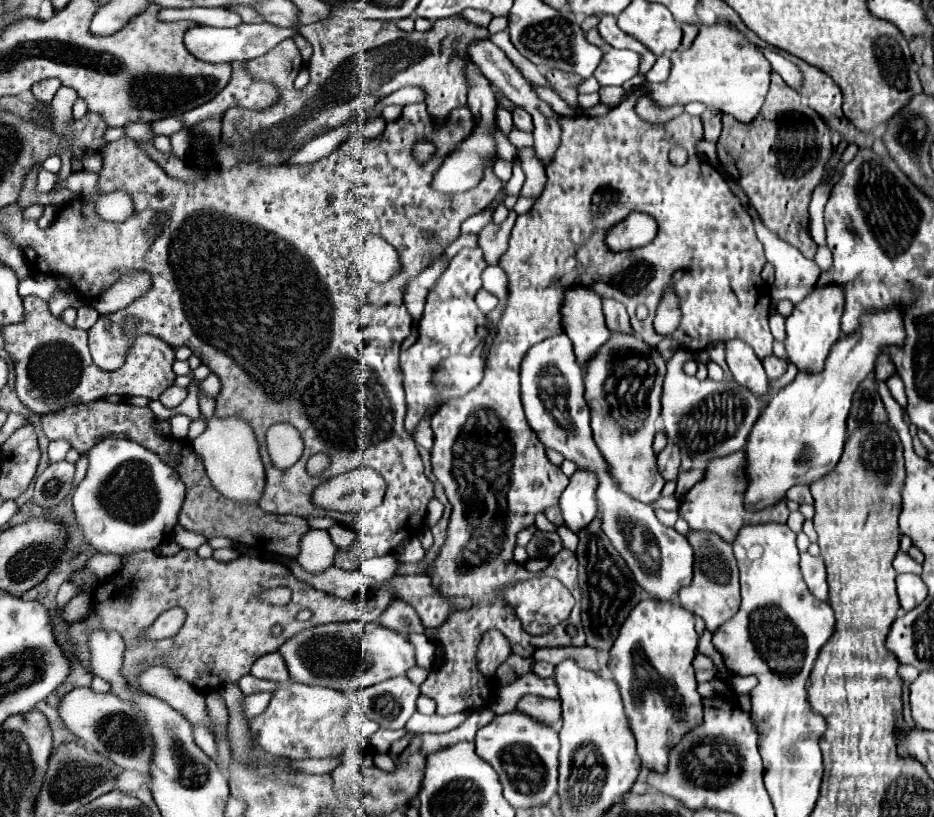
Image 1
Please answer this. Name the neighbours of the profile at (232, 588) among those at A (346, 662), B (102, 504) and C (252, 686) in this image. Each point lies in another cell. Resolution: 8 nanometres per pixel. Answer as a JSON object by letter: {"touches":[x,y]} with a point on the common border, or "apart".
{"A":{"touches":[302,631]},"B":{"touches":[140,551]},"C":{"touches":[243,675]}}

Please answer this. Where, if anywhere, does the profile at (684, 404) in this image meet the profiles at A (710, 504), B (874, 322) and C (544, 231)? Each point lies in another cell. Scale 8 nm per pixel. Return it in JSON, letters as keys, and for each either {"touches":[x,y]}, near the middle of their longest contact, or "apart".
{"A":{"touches":[723,455]},"B":{"touches":[755,422]},"C":{"touches":[687,349]}}

